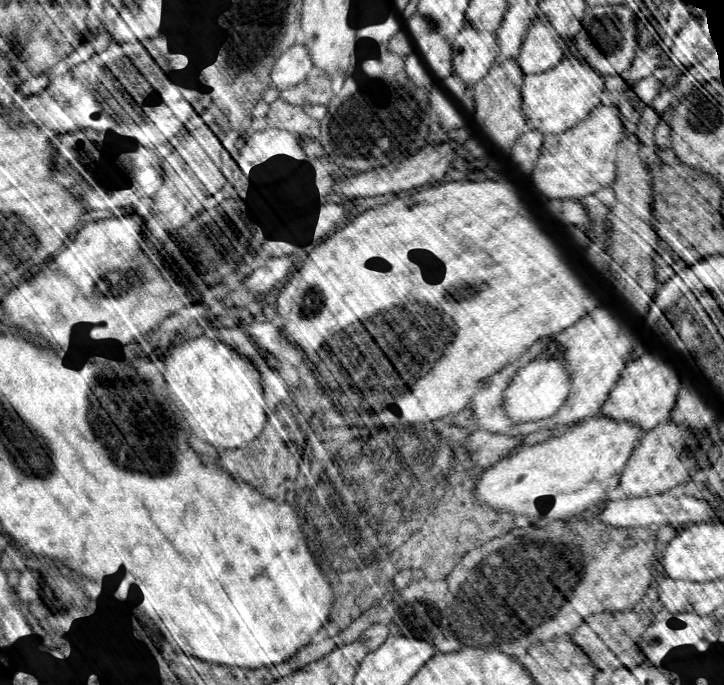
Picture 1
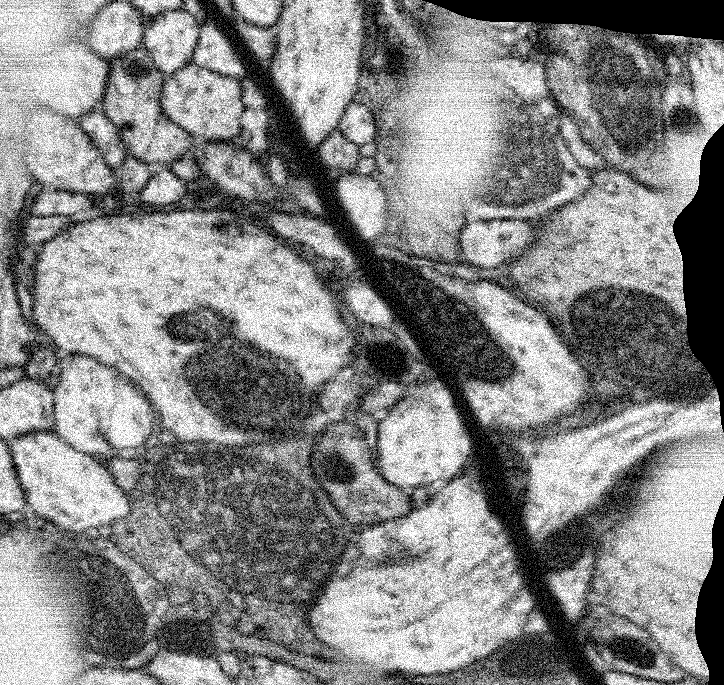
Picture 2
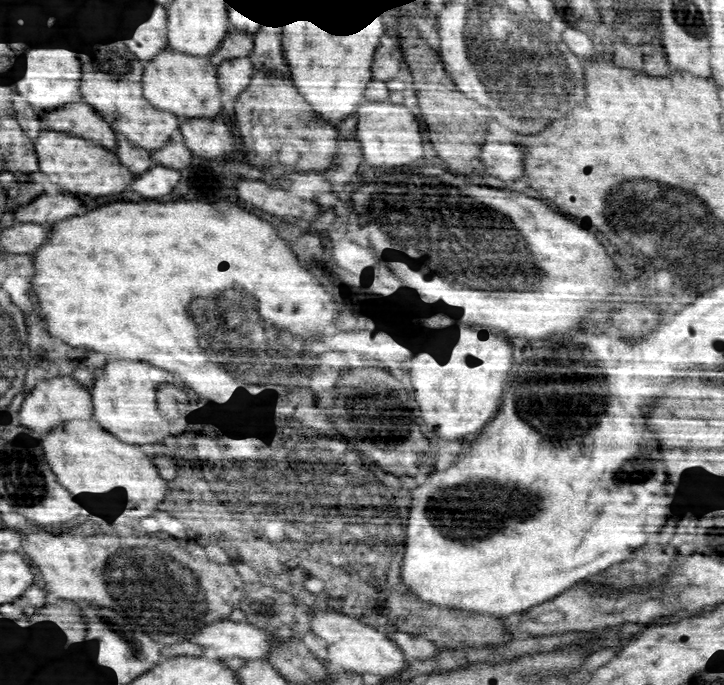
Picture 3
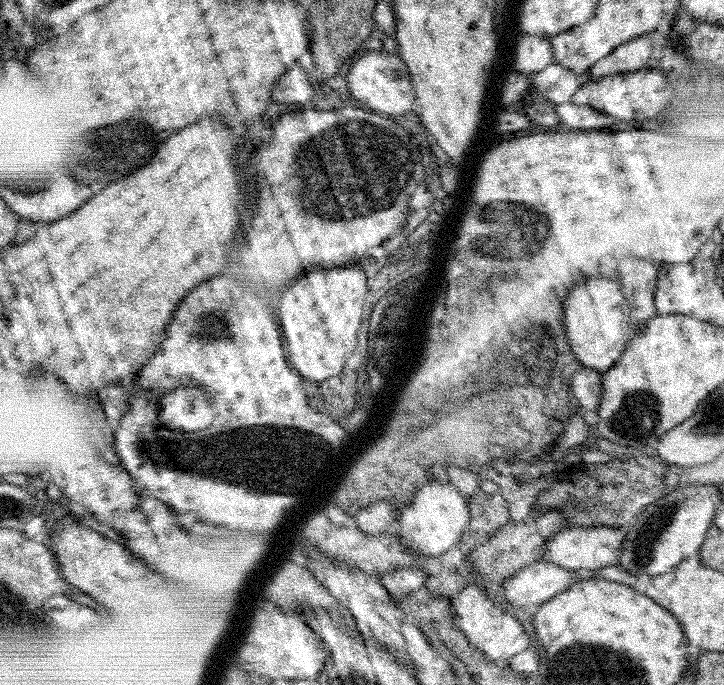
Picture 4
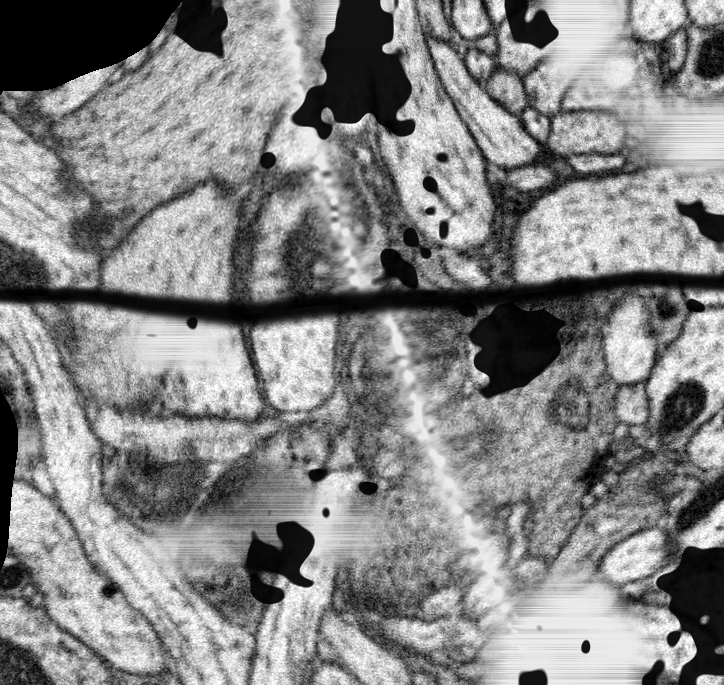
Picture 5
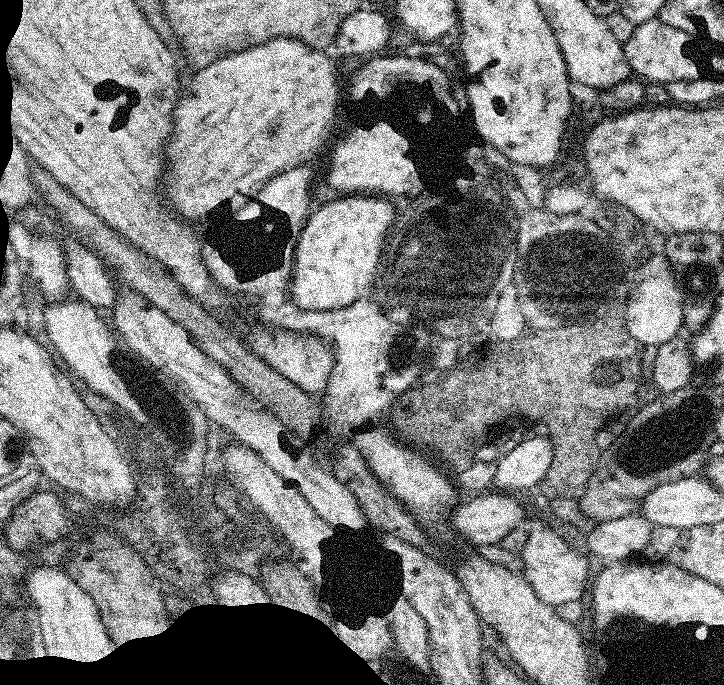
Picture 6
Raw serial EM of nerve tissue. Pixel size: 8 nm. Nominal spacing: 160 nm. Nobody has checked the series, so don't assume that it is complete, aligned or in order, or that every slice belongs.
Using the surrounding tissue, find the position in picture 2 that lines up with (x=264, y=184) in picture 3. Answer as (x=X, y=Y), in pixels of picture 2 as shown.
(x=265, y=200)

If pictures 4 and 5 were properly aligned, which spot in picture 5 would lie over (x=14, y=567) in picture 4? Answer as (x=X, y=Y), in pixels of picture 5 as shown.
(x=32, y=633)

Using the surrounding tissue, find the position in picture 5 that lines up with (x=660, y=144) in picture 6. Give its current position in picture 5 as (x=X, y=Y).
(x=605, y=215)

